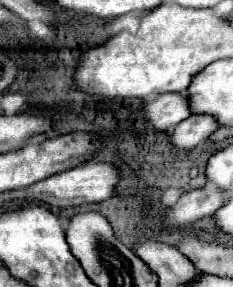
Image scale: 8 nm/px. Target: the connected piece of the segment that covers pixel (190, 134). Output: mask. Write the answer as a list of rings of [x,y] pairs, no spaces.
[[[191,115],[175,127],[171,141],[179,149],[193,149],[205,143],[217,129],[217,123],[213,123],[213,119],[207,119],[207,115]]]

